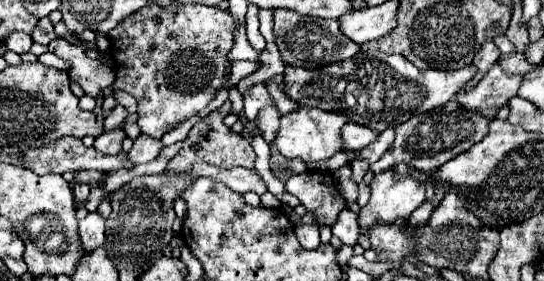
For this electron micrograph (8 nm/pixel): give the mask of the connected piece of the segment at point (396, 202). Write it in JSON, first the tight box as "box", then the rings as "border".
{"box":[357,168,425,250],"border":[[[391,168],[381,172],[371,182],[371,198],[367,206],[363,206],[357,214],[361,234],[359,246],[369,250],[371,242],[367,238],[367,230],[375,222],[391,222],[391,218],[409,218],[409,214],[421,206],[425,200],[425,184],[405,178],[395,180]]]}

